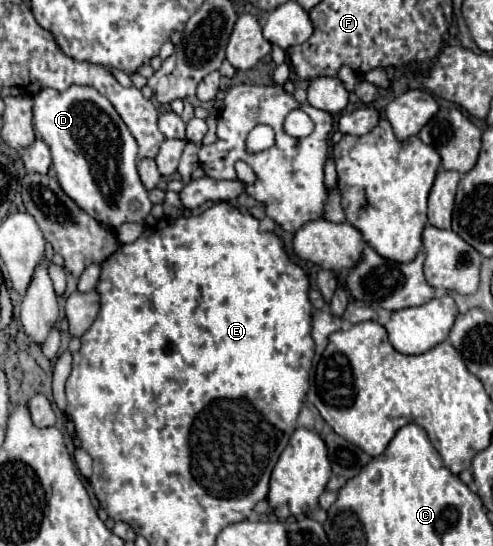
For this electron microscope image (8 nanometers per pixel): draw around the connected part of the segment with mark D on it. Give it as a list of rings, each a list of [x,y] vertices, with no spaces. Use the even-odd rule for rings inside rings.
[[[71,85],[63,93],[43,89],[35,95],[33,125],[51,149],[61,189],[79,209],[111,229],[119,229],[123,223],[145,225],[153,205],[137,175],[137,141],[103,95],[79,85]]]

